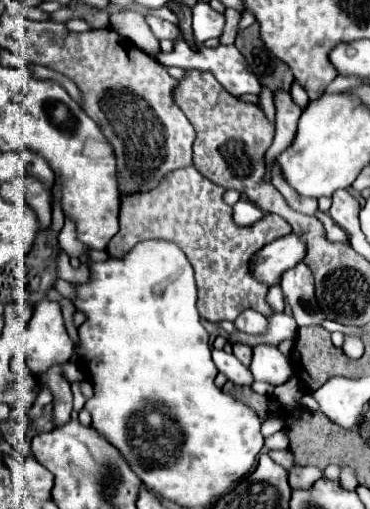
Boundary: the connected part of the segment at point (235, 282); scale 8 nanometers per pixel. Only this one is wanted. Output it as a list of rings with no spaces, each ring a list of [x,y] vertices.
[[[189,166],[189,168],[179,168],[175,172],[169,172],[159,182],[159,186],[155,186],[149,192],[123,194],[121,196],[121,214],[119,214],[121,230],[109,242],[107,252],[111,256],[123,256],[137,242],[143,242],[143,240],[149,240],[149,238],[171,240],[187,254],[189,262],[193,264],[197,290],[199,290],[197,308],[199,308],[201,318],[205,318],[205,320],[209,320],[213,324],[219,324],[223,320],[231,320],[233,322],[241,314],[241,310],[245,310],[245,308],[253,308],[253,310],[261,312],[263,316],[271,316],[273,312],[267,306],[266,301],[268,287],[265,284],[261,284],[253,276],[253,273],[249,270],[249,260],[265,244],[291,234],[291,226],[283,218],[279,218],[277,214],[265,214],[261,220],[257,220],[251,226],[235,226],[233,220],[231,220],[231,206],[227,206],[223,202],[223,192],[225,190],[221,186],[215,186],[211,180],[201,176],[193,166]]]

